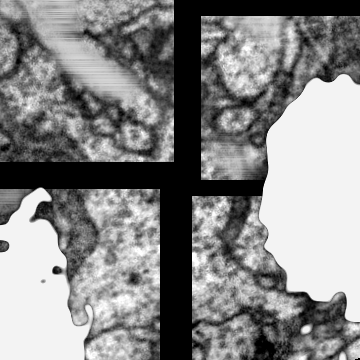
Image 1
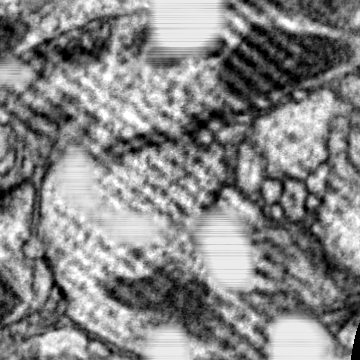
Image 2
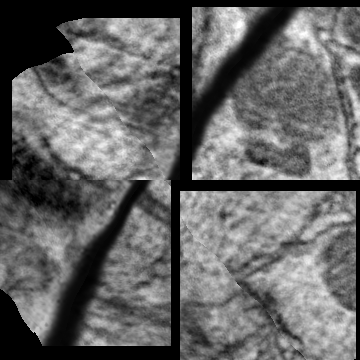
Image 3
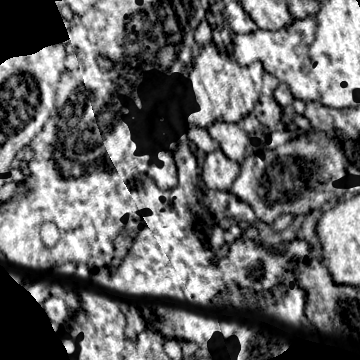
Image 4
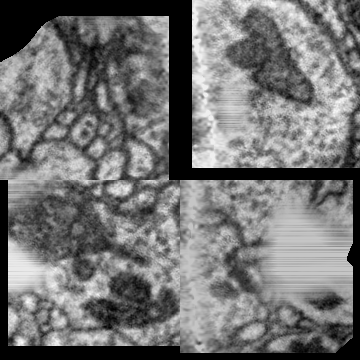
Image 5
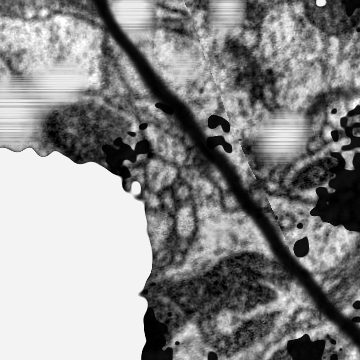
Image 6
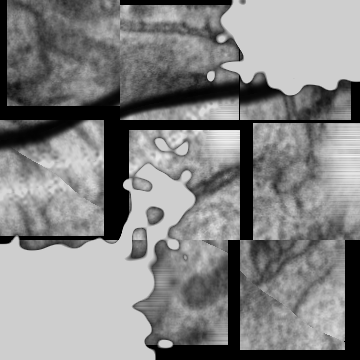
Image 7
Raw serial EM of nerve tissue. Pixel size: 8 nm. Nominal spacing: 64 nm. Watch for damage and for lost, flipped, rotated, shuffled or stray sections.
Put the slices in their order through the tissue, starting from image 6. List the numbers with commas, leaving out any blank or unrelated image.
6, 4, 5, 2, 7, 3, 1

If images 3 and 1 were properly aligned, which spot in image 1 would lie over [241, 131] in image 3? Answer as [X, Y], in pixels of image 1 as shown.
[88, 212]

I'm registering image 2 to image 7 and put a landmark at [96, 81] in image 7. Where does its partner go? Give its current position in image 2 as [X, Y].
[223, 302]

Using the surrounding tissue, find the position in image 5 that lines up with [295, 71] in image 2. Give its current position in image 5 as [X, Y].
[30, 205]

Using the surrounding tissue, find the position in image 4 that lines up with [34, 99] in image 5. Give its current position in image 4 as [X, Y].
[307, 68]

